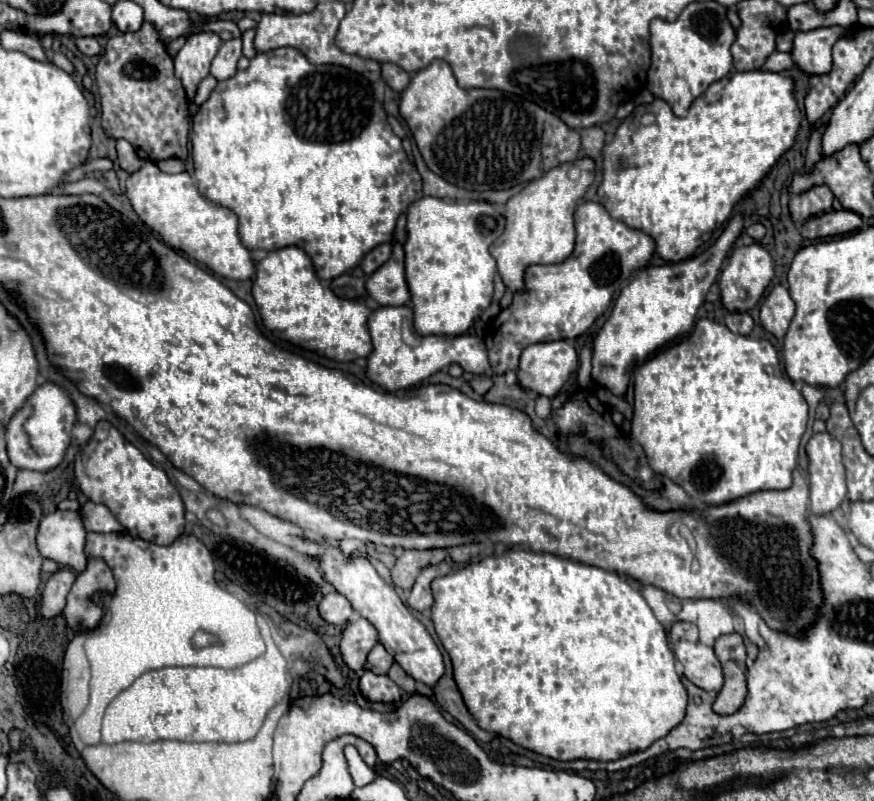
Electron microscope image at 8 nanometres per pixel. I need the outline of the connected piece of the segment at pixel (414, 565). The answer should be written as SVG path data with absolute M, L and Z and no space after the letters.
M406 549L402 553L402 557L396 559L396 565L392 567L392 581L396 587L410 591L414 585L416 575L428 567L428 565L436 565L440 561L446 559L446 551L444 549L426 549L426 551L414 551L414 549Z

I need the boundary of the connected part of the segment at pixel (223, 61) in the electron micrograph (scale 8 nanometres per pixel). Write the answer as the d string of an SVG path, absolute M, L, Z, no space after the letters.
M234 37L232 41L224 41L216 57L212 59L210 75L214 75L218 81L232 77L236 73L236 63L240 57L242 57L242 39Z

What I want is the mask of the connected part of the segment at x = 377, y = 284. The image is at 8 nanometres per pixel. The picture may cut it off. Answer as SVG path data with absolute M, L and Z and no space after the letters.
M392 243L392 257L368 277L366 291L380 305L406 305L410 301L404 279L402 243Z

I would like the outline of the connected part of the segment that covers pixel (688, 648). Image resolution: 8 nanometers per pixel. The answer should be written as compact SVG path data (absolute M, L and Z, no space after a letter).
M676 621L670 631L676 659L684 667L684 677L704 691L718 691L724 683L722 665L714 649L698 641L698 629L692 623Z

